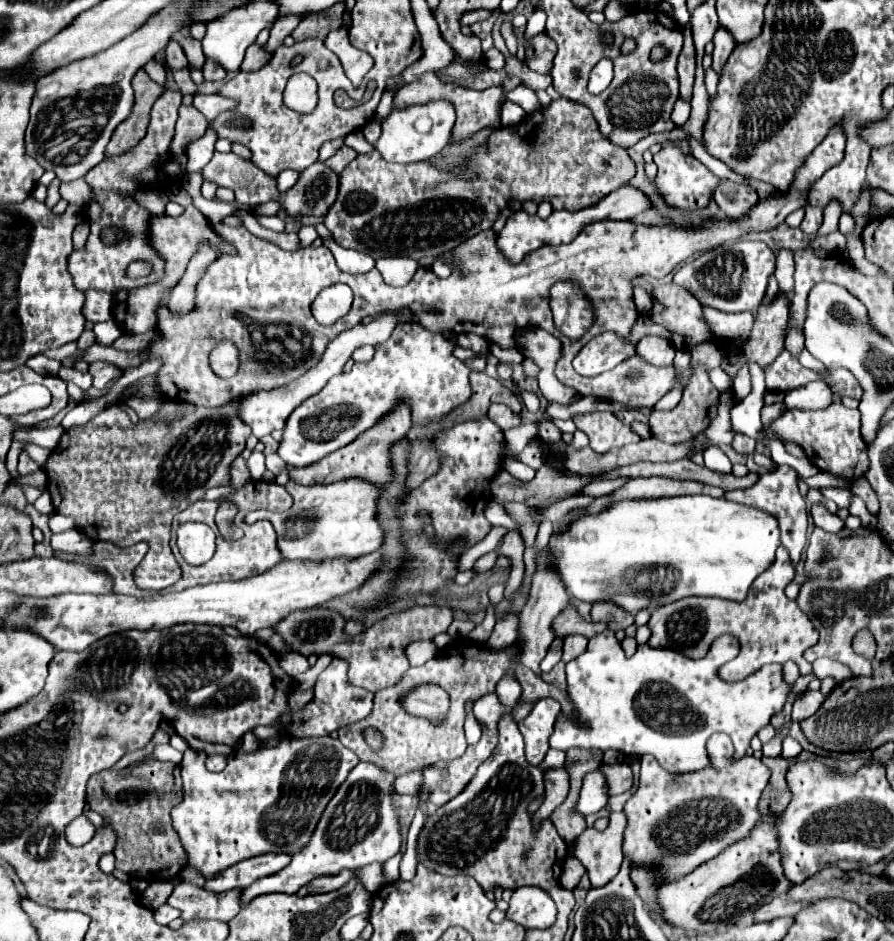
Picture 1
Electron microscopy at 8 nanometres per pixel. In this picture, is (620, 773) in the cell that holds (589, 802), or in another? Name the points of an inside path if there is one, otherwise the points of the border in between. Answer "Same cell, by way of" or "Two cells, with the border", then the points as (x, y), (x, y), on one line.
Two cells, with the border (600, 768), (606, 774), (606, 779), (610, 790), (610, 796)

